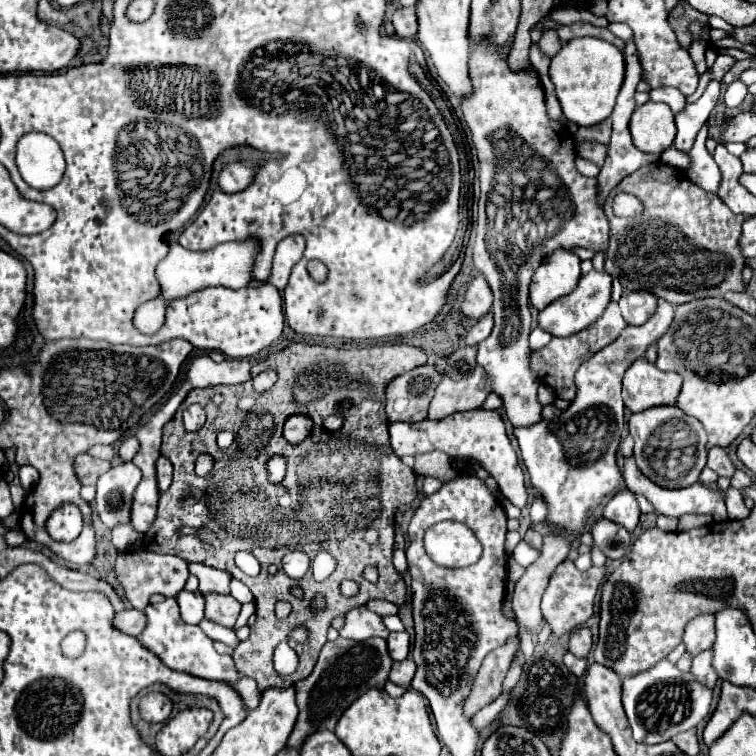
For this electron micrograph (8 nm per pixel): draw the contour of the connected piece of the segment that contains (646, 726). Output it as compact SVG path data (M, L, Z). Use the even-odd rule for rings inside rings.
M661 660L649 672L639 672L637 676L623 678L623 706L629 718L633 738L645 744L667 742L675 734L695 728L711 708L713 690L697 684L691 672L681 672L677 664Z

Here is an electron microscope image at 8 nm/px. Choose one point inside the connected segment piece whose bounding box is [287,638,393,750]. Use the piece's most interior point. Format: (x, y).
(346, 668)

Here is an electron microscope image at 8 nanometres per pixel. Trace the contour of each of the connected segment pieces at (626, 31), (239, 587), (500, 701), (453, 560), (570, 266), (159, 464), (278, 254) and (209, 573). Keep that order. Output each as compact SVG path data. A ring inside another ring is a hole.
M609 23L607 28L624 42L633 40L633 32L629 26L623 23Z
M234 578L230 582L230 594L241 604L253 601L253 595L249 588Z
M503 692L497 700L493 700L493 702L491 702L491 704L487 704L481 712L477 712L477 714L475 714L475 718L473 718L475 726L477 726L479 730L487 728L487 726L497 718L497 714L505 708L505 702L509 702L509 692Z
M439 522L425 532L425 551L438 565L462 568L481 558L481 542L461 522Z
M555 250L543 258L531 280L531 304L543 310L549 302L573 292L581 278L581 260L571 250Z
M159 458L155 462L155 468L157 468L157 486L159 486L159 492L165 492L171 486L173 466L171 466L171 462L167 458Z
M289 236L285 238L273 256L273 266L271 266L271 276L269 276L269 284L273 284L277 290L283 290L289 282L289 274L291 268L301 260L303 256L303 238L301 236Z
M189 564L193 576L199 578L199 592L201 594L229 594L229 580L231 576L223 570L215 570L203 564Z

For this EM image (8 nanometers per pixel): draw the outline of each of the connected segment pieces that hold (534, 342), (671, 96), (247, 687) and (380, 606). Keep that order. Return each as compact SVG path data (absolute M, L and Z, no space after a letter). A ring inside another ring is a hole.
M535 328L531 332L531 348L533 350L541 350L541 346L545 346L549 340L551 340L551 334L545 332L545 330L541 330L541 328Z
M657 88L657 90L651 90L651 100L653 102L665 102L671 106L673 112L681 112L685 108L685 96L677 90L677 88Z
M167 598L161 604L147 606L143 610L143 614L147 616L147 626L137 640L141 642L141 646L149 648L149 652L153 652L159 660L163 660L165 666L169 666L171 670L177 670L177 672L187 672L187 674L197 676L197 678L227 682L237 690L237 694L241 696L247 710L257 708L257 704L261 702L261 690L257 688L257 682L249 676L241 676L237 672L231 656L217 654L213 648L213 640L207 638L199 626L189 626L181 620L179 606L177 606L175 598Z
M369 600L365 606L369 606L373 612L381 617L395 615L398 613L399 607L386 600Z

